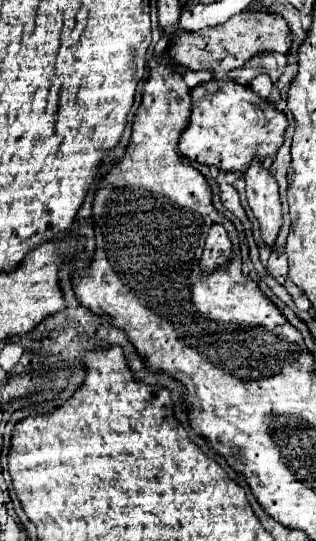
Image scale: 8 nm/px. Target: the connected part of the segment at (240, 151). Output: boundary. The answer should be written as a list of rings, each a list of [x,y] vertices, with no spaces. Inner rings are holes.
[[[213,79],[193,89],[191,99],[193,109],[189,125],[179,139],[179,151],[183,157],[203,165],[215,165],[221,171],[245,173],[253,159],[265,161],[267,157],[275,157],[283,145],[285,129],[289,125],[287,117],[273,109],[267,99],[257,97],[249,87],[235,81]]]

